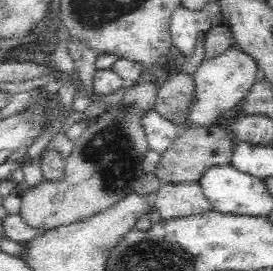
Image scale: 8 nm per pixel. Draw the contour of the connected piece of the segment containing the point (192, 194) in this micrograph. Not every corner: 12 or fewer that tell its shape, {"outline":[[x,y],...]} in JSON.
{"outline":[[200,181],[165,183],[163,220],[213,211]]}

